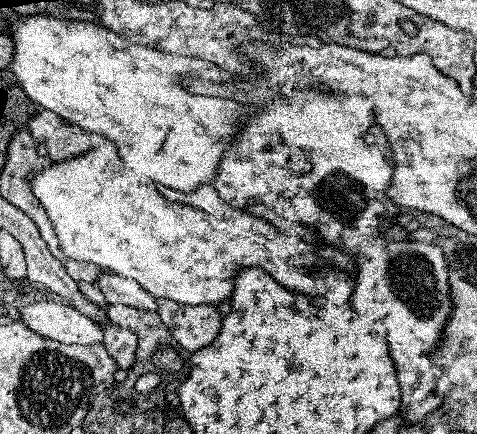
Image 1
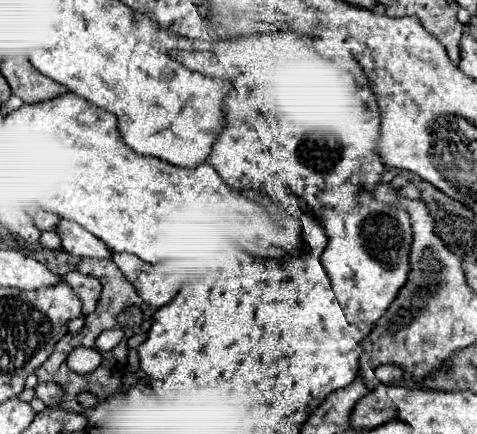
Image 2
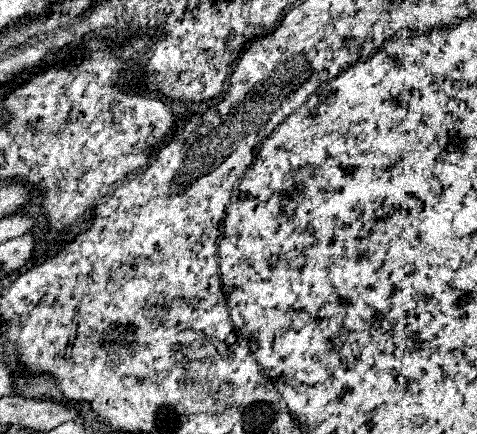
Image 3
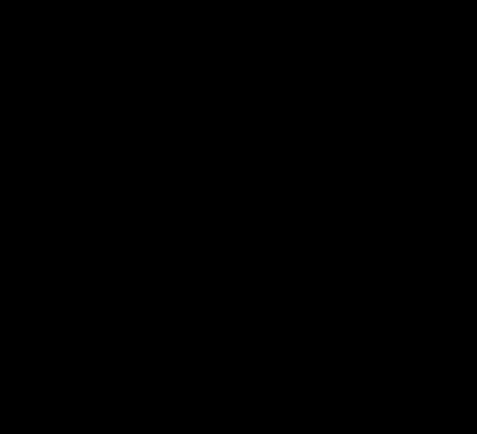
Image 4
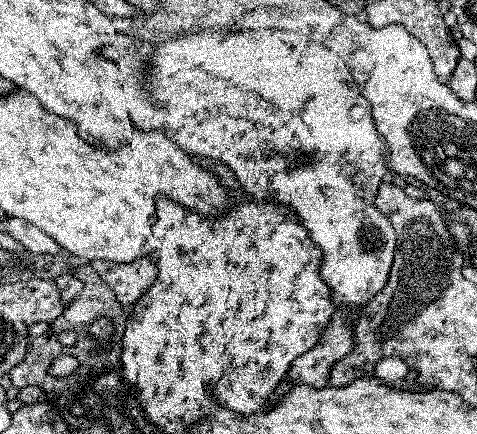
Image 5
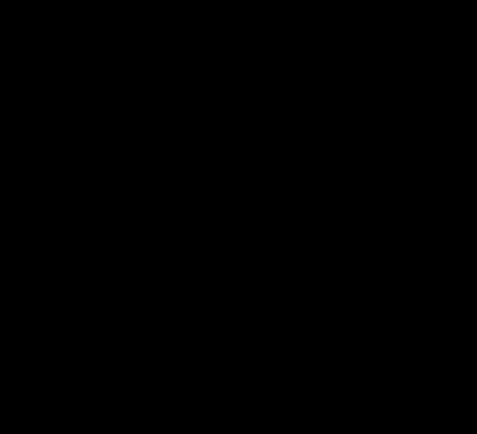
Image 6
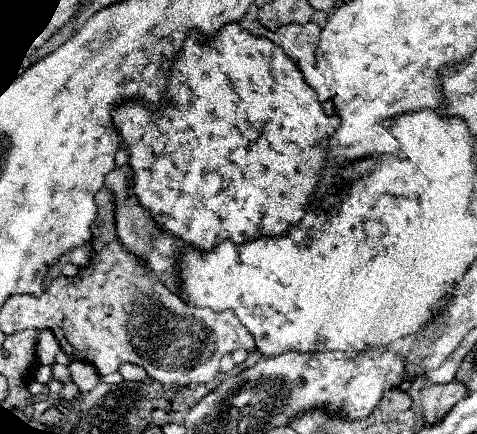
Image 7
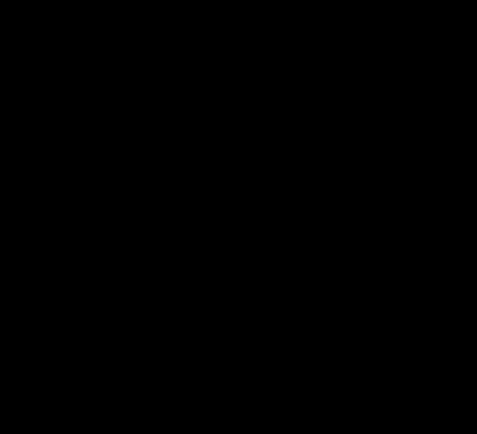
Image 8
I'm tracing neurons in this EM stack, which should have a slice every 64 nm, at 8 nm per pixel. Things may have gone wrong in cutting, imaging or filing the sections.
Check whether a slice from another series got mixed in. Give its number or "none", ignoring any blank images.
3

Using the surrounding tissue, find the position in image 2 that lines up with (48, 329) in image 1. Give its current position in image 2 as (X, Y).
(10, 278)

